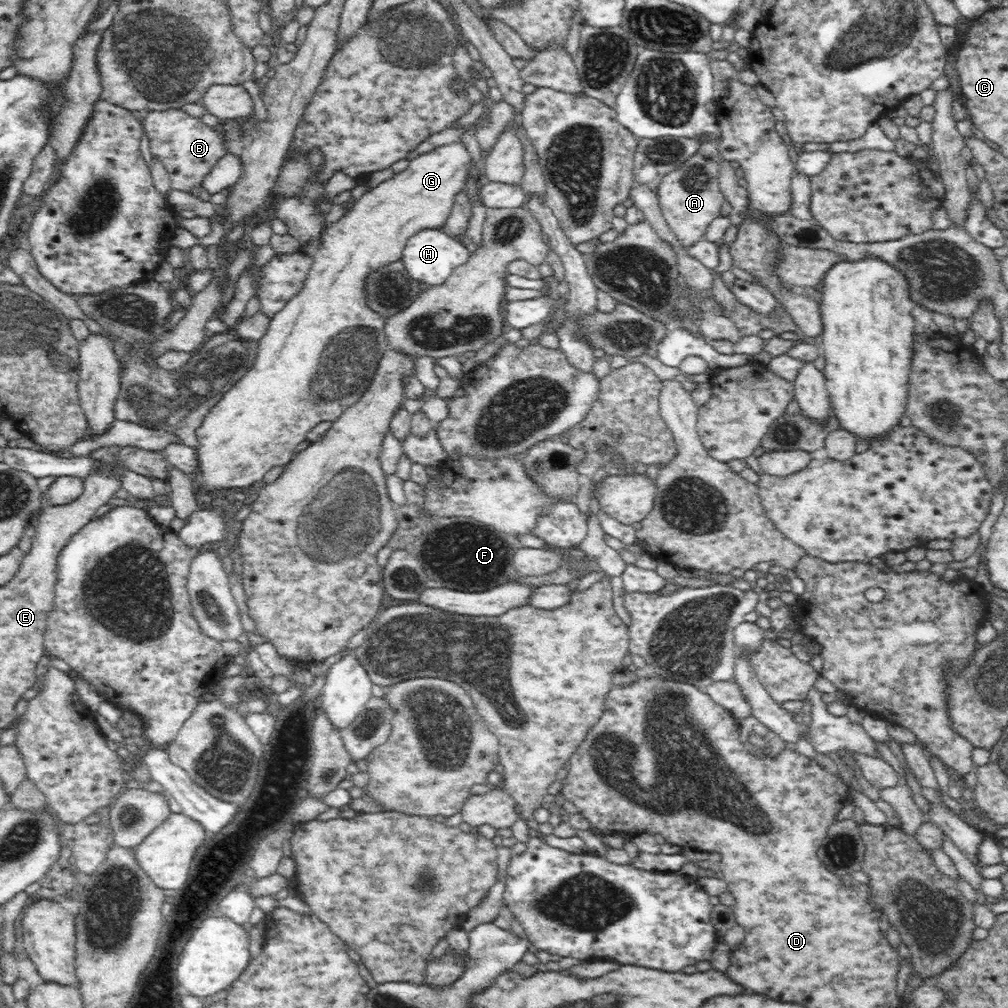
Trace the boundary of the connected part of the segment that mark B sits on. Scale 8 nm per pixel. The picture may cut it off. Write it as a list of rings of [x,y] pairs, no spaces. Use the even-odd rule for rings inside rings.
[[[182,109],[144,112],[141,120],[144,136],[153,159],[158,159],[168,172],[171,188],[185,193],[202,193],[204,178],[227,152],[225,136],[216,127],[206,125]]]

